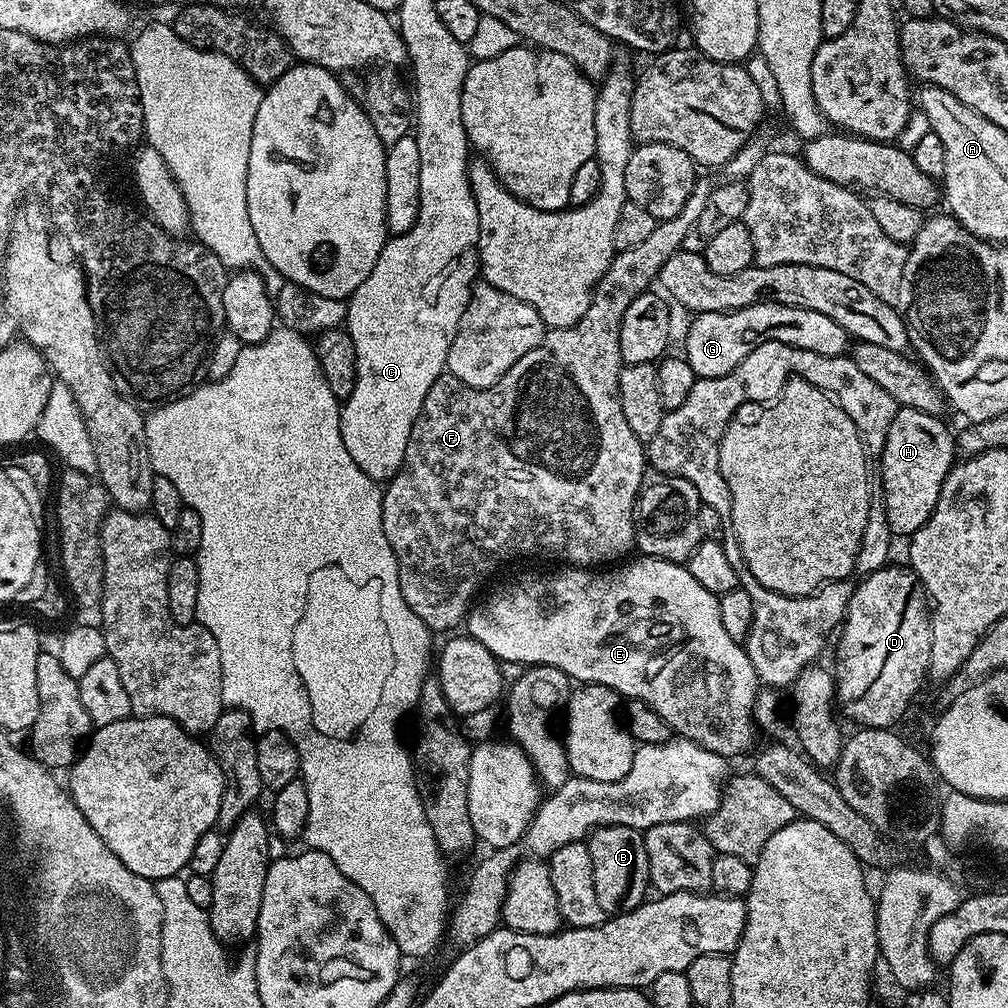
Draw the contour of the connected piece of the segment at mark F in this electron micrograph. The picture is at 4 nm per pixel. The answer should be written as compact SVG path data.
M700 178L700 179L697 179L697 182L696 182L696 185L695 185L695 186L694 186L694 190L693 190L693 191L692 191L692 193L691 193L691 194L690 194L690 198L686 198L686 206L682 206L682 210L681 210L681 211L680 211L680 212L679 212L679 213L678 213L678 214L674 214L674 218L670 218L670 219L669 219L669 220L661 220L661 221L659 221L659 223L657 223L657 226L656 226L656 229L655 229L655 230L654 230L654 234L650 234L650 235L648 235L648 236L647 236L647 237L646 237L646 238L645 238L645 240L644 240L644 241L642 241L642 243L640 243L640 245L638 245L638 247L636 247L636 248L631 248L631 249L630 249L630 250L626 250L626 251L625 251L625 252L621 252L621 251L617 251L617 253L616 253L616 255L615 255L615 256L613 256L613 258L612 258L612 261L611 261L611 262L610 262L610 266L609 266L609 267L608 267L608 269L607 269L607 270L606 270L606 274L605 274L605 275L604 275L604 276L603 276L603 278L602 278L602 279L600 279L600 281L598 281L598 282L597 282L597 283L596 283L596 286L595 286L595 289L594 289L594 295L593 295L593 298L592 298L592 305L591 305L591 306L590 306L590 307L589 307L589 308L588 308L588 309L587 309L587 310L586 310L586 314L582 314L582 318L581 318L581 319L580 319L580 320L579 320L579 321L578 321L578 322L577 322L577 323L576 323L576 324L575 324L575 325L574 325L574 326L570 326L570 327L569 327L569 328L554 328L554 329L551 329L551 330L548 330L548 331L545 331L545 334L544 334L544 342L543 342L543 343L542 343L542 344L540 344L540 345L538 345L538 346L537 346L537 348L535 348L535 349L534 349L534 350L530 350L530 354L522 354L522 358L518 358L518 362L514 362L514 366L510 366L510 370L506 370L506 374L502 374L502 378L498 378L498 379L497 379L497 380L496 380L496 381L495 381L495 382L494 382L494 386L490 386L490 387L489 387L489 388L471 388L471 387L470 387L470 386L466 386L466 385L465 385L465 384L464 384L464 383L463 383L463 382L462 382L462 381L460 381L460 380L459 380L459 379L458 379L458 378L454 378L454 377L453 377L453 376L451 376L451 375L450 375L450 374L449 374L449 372L448 372L448 371L447 371L447 370L445 370L445 371L444 371L444 373L442 373L442 375L441 375L441 376L440 376L440 377L439 377L439 378L438 378L438 382L434 382L434 386L430 386L430 394L426 394L426 402L425 402L425 403L424 403L424 405L423 405L423 406L422 406L422 410L421 410L421 411L420 411L420 413L419 413L419 414L418 414L418 418L417 418L417 419L416 419L416 421L415 421L415 422L414 422L414 426L413 426L413 427L412 427L412 429L411 429L411 430L410 430L410 442L409 442L409 443L408 443L408 445L407 445L407 446L406 446L406 458L405 458L405 459L404 459L404 464L403 464L403 465L402 465L402 467L401 467L401 468L400 468L400 472L399 472L399 473L398 473L398 475L397 475L397 476L393 476L393 477L392 477L392 479L391 479L391 480L389 480L389 481L387 481L387 484L386 484L386 487L385 487L385 488L384 488L384 489L383 489L383 494L384 494L384 501L383 501L383 502L382 502L382 526L383 526L383 527L384 527L384 529L385 529L385 530L386 530L386 538L387 538L387 539L388 539L388 541L389 541L389 542L390 542L390 546L391 546L391 547L392 547L392 549L393 549L393 550L394 550L394 554L395 554L395 555L396 555L396 561L397 561L397 562L398 562L398 578L399 578L399 579L400 579L400 585L401 585L401 586L402 586L402 598L406 598L406 606L410 606L410 610L414 610L414 614L418 614L418 618L422 618L422 622L426 622L426 626L427 626L427 627L428 627L428 628L431 628L431 629L432 629L432 631L433 631L433 633L436 633L436 634L440 634L440 632L448 632L448 631L449 631L449 632L448 632L448 633L451 633L451 632L452 632L452 631L453 631L453 630L456 630L456 629L452 629L452 630L451 630L451 628L456 628L456 627L458 627L458 626L459 626L459 624L460 624L460 627L461 627L461 625L463 625L463 624L464 624L464 623L465 623L465 620L466 620L466 617L467 617L467 615L468 615L468 613L469 613L469 611L470 611L470 609L471 609L471 608L472 608L472 607L473 607L473 604L474 604L474 601L472 601L472 599L474 599L474 598L475 598L475 596L476 596L476 591L478 591L478 590L479 590L479 588L480 588L480 587L482 587L482 586L483 586L483 584L484 584L484 583L486 583L486 582L487 582L487 580L488 580L488 579L490 579L490 578L491 578L491 576L492 576L492 575L494 575L494 574L495 574L495 572L496 572L496 571L498 571L498 570L499 570L499 568L500 568L500 567L502 567L502 566L503 566L503 564L508 564L508 563L510 563L510 562L511 562L511 560L524 560L524 559L526 559L526 558L527 558L527 556L557 556L557 558L558 558L558 559L560 559L560 560L564 560L564 561L560 561L560 562L567 562L567 563L568 563L568 564L569 564L569 565L572 565L572 566L600 566L600 565L603 565L603 564L600 564L600 563L602 563L602 562L603 562L603 560L612 560L612 561L608 561L608 562L616 562L616 561L619 561L619 560L620 560L620 559L621 559L621 558L624 558L624 557L627 557L627 556L628 556L628 555L629 555L629 553L628 553L628 554L627 554L627 552L628 552L628 551L630 551L630 550L631 550L631 551L633 551L633 548L634 548L634 545L635 545L635 543L636 543L636 521L635 521L635 519L634 519L634 513L635 513L635 510L636 510L636 498L637 498L637 496L639 496L639 495L640 495L640 490L641 490L641 487L642 487L642 485L643 485L643 484L644 484L644 483L645 483L645 480L646 480L646 475L645 475L645 476L644 476L644 468L645 468L645 469L646 469L646 448L645 448L645 445L644 445L644 444L643 444L643 443L642 443L642 442L641 442L641 441L640 441L640 439L639 439L639 438L638 438L638 437L636 437L636 435L635 435L635 434L634 434L634 430L630 430L630 426L629 426L629 424L628 424L628 423L626 423L626 414L622 414L622 402L621 402L621 401L620 401L620 391L619 391L619 390L618 390L618 382L619 382L619 381L620 381L620 370L621 370L621 367L622 367L622 361L621 361L621 359L620 359L620 327L621 327L621 326L622 326L622 318L623 318L623 317L624 317L624 315L625 315L625 314L626 314L626 310L627 310L627 309L628 309L628 307L629 307L629 306L630 306L630 302L634 302L634 298L638 298L638 297L639 297L639 296L640 296L640 295L642 295L642 293L643 293L643 292L647 292L647 291L649 291L649 289L651 289L651 288L652 288L652 287L653 287L653 285L655 285L655 284L656 284L656 283L657 283L657 280L658 280L658 277L659 277L659 275L660 275L660 271L661 271L661 270L662 270L662 266L663 266L663 265L664 265L664 263L665 263L665 262L667 262L667 260L668 260L668 259L669 259L669 258L671 258L671 257L672 257L672 256L673 256L673 255L674 255L674 254L675 254L675 253L676 253L676 252L679 252L679 251L681 251L681 249L683 249L683 248L684 248L684 247L685 247L685 244L684 244L684 239L686 239L686 238L687 238L687 236L688 236L688 235L689 235L689 236L690 236L690 237L691 237L691 236L692 236L692 235L693 235L693 232L694 232L694 229L695 229L695 226L696 226L696 223L697 223L697 222L698 222L698 217L700 217L700 215L702 215L702 209L704 209L704 207L705 207L705 206L706 206L706 202L707 202L707 201L708 201L708 199L709 199L709 198L710 198L710 194L711 194L711 193L712 193L712 189L713 189L713 187L714 187L714 184L713 184L713 181L711 181L711 182L710 182L710 181L708 181L708 180L704 180L704 178Z

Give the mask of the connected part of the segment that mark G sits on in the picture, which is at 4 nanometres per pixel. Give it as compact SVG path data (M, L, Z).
M761 302L751 304L745 308L735 308L733 312L697 312L691 317L692 325L684 336L684 349L682 355L690 362L697 378L722 378L738 366L760 344L766 342L782 342L793 344L795 348L802 350L814 350L814 354L826 354L827 356L842 356L849 351L850 337L834 318L826 318L826 314L818 314L818 310L806 310L796 308L793 304L778 304L775 302Z

